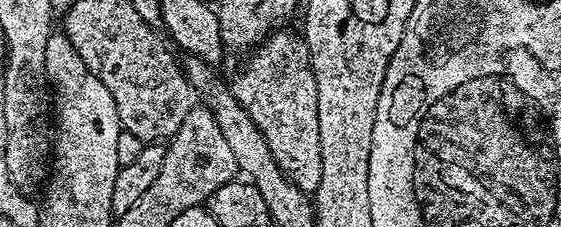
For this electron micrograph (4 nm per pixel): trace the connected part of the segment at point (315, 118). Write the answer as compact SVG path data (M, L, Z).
M278 30L275 34L267 33L265 37L253 47L250 59L246 62L246 67L239 72L235 78L232 78L230 82L230 91L236 96L236 100L244 108L244 112L248 112L248 116L252 116L252 120L260 128L260 132L264 136L264 140L268 144L268 148L272 152L272 156L276 160L278 167L282 169L282 173L286 175L290 181L297 184L304 192L313 192L320 184L320 168L322 167L322 161L320 160L320 116L318 115L318 97L316 96L316 80L314 79L314 73L310 67L310 52L306 47L306 39L301 33L293 34L290 30Z

